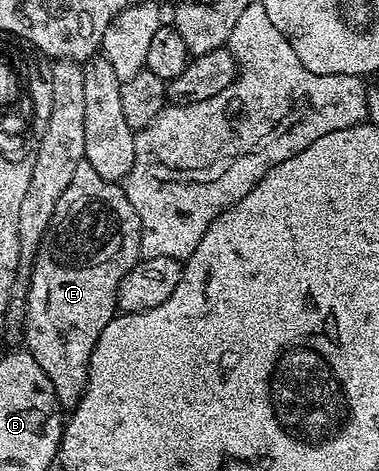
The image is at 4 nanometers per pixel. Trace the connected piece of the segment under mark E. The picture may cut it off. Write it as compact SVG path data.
M86 163L77 166L77 170L73 173L73 179L69 181L69 186L65 186L65 194L61 194L61 198L53 210L51 225L43 235L43 245L39 248L38 255L35 256L35 263L31 265L31 285L27 288L27 322L25 325L26 351L31 352L37 366L41 366L41 370L45 370L45 378L49 378L49 382L53 382L55 397L59 400L59 407L64 410L73 410L83 396L87 385L87 371L89 370L89 358L93 354L93 346L97 346L97 338L101 338L101 330L105 330L105 326L109 326L111 319L117 315L117 290L121 286L121 278L125 278L125 274L129 274L129 270L133 270L133 266L141 259L142 233L143 227L137 218L137 210L133 210L133 202L129 202L126 191L116 181L101 178L101 174L97 174L97 170L93 170L93 166Z

